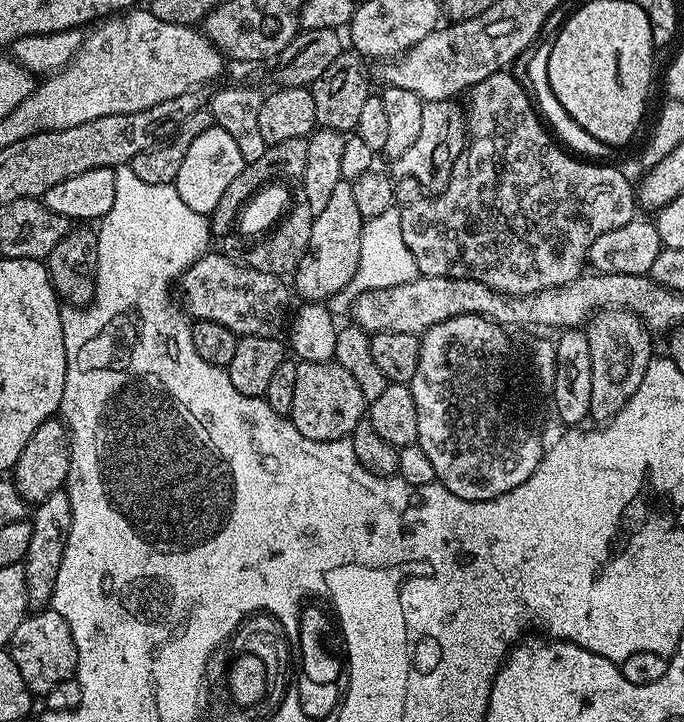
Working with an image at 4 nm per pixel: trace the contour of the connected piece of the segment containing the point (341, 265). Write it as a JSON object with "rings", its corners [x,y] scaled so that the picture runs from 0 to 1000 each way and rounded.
{"rings":[[[499,247],[494,258],[477,278],[471,296],[456,301],[453,335],[433,368],[430,386],[431,409],[444,418],[480,418],[494,409],[518,385],[518,374],[523,374],[523,352],[529,352],[529,319],[534,302],[523,296],[523,285],[518,276],[515,251]]]}

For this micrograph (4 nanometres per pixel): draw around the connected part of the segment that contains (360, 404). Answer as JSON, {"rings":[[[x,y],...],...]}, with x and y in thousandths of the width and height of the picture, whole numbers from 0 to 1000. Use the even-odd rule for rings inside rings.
{"rings":[[[490,497],[477,501],[437,500],[430,518],[428,590],[455,609],[501,609],[513,605],[518,590],[534,580],[535,555],[523,529]]]}

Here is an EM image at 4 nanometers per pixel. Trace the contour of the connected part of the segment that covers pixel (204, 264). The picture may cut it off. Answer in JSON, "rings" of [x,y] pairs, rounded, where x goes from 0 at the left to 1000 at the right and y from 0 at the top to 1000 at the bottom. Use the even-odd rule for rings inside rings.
{"rings":[[[310,346],[292,355],[268,378],[260,389],[260,407],[279,442],[319,446],[346,467],[399,465],[408,461],[425,428],[427,404],[418,392],[414,384],[371,374]]]}

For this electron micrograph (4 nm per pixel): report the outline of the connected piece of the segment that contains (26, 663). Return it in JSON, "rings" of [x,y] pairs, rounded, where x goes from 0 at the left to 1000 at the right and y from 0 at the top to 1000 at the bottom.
{"rings":[[[73,839],[37,853],[26,873],[20,873],[9,900],[20,911],[20,922],[26,922],[32,945],[38,945],[38,950],[50,961],[66,961],[88,945],[107,940],[111,935],[114,906],[102,867],[96,867],[96,856],[91,856],[91,850],[85,850]]]}

